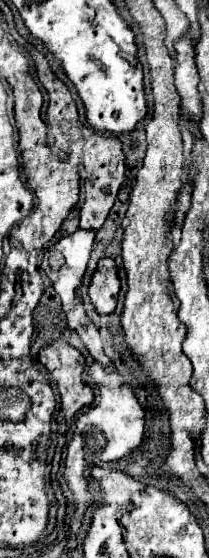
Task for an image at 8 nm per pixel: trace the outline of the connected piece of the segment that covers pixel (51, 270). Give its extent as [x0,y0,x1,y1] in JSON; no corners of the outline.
[41,230,113,372]

